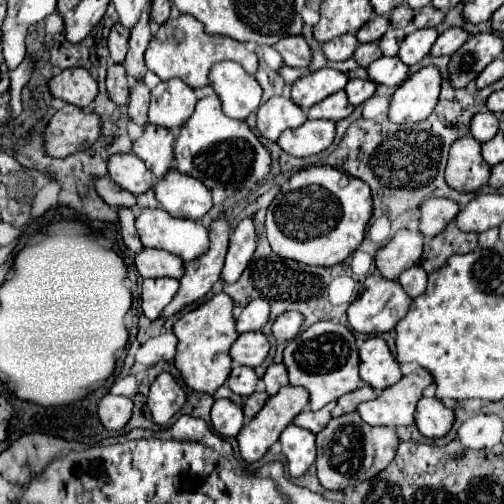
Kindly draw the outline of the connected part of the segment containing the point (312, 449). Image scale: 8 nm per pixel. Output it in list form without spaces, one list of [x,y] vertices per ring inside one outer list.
[[[290,424],[280,436],[282,452],[288,458],[288,472],[290,476],[302,476],[310,464],[316,460],[316,444],[314,434]]]

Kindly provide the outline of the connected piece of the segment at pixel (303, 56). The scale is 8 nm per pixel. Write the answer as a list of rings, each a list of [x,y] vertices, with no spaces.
[[[290,36],[288,40],[280,40],[280,44],[274,44],[274,48],[292,68],[308,68],[312,62],[312,52],[302,36]]]

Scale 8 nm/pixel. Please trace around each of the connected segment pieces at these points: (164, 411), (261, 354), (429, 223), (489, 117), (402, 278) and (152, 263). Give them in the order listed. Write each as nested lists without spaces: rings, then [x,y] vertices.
[[[162,372],[150,384],[148,408],[150,408],[152,422],[156,422],[158,426],[166,426],[170,418],[184,406],[184,402],[186,402],[184,390],[168,372]]]
[[[260,330],[258,332],[244,332],[232,344],[230,358],[240,366],[256,368],[264,362],[264,358],[268,356],[268,350],[270,350],[270,344]]]
[[[428,198],[420,206],[420,232],[428,238],[440,234],[456,218],[458,210],[458,204],[450,198]]]
[[[478,112],[470,122],[470,134],[478,142],[488,142],[498,132],[498,116],[492,112]]]
[[[412,266],[398,276],[398,284],[404,288],[404,292],[410,298],[416,298],[426,290],[426,278],[428,278],[428,274],[424,272],[422,266]]]
[[[144,248],[134,256],[134,264],[142,278],[160,278],[160,276],[182,276],[182,260],[178,256],[170,256],[170,252]]]

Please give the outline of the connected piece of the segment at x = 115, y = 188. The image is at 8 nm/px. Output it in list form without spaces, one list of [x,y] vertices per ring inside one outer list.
[[[100,176],[100,178],[92,180],[92,182],[94,182],[94,186],[96,186],[98,196],[100,196],[106,204],[110,204],[112,208],[120,208],[120,206],[134,208],[134,206],[136,206],[136,198],[134,198],[134,194],[122,190],[122,188],[120,188],[118,184],[114,184],[110,178]]]

